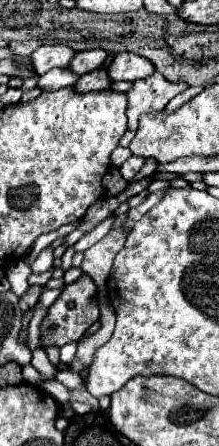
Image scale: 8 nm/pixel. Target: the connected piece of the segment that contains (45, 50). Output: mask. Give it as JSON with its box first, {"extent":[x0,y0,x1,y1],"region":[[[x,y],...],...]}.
{"extent":[32,43,76,75],"region":[[[64,43],[58,45],[42,45],[32,53],[32,63],[38,75],[54,69],[54,67],[68,67],[74,59],[76,51]]]}

